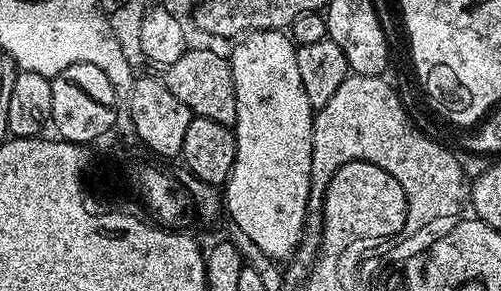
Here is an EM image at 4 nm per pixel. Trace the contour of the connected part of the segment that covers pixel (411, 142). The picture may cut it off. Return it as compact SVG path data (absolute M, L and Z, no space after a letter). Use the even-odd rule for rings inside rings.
M360 74L346 77L336 95L332 95L332 99L315 112L308 211L316 213L321 210L322 198L325 198L330 181L339 169L358 163L354 161L363 161L363 166L375 165L388 171L388 175L404 187L405 232L418 233L433 221L442 221L445 217L457 218L457 213L465 205L467 208L468 177L466 181L461 163L440 142L425 137L410 122L397 91L386 80L385 76Z

